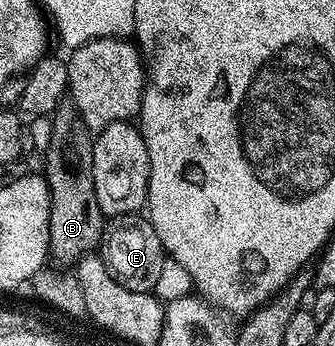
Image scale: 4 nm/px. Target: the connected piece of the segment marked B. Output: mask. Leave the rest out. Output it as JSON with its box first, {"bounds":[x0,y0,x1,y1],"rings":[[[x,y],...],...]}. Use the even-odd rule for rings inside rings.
{"bounds":[42,101,106,264],"rings":[[[71,101],[61,102],[50,116],[50,145],[43,152],[42,174],[50,191],[50,241],[51,258],[60,263],[75,264],[99,244],[106,230],[106,216],[95,200],[94,177],[91,175],[93,132],[80,120],[80,114]]]}

